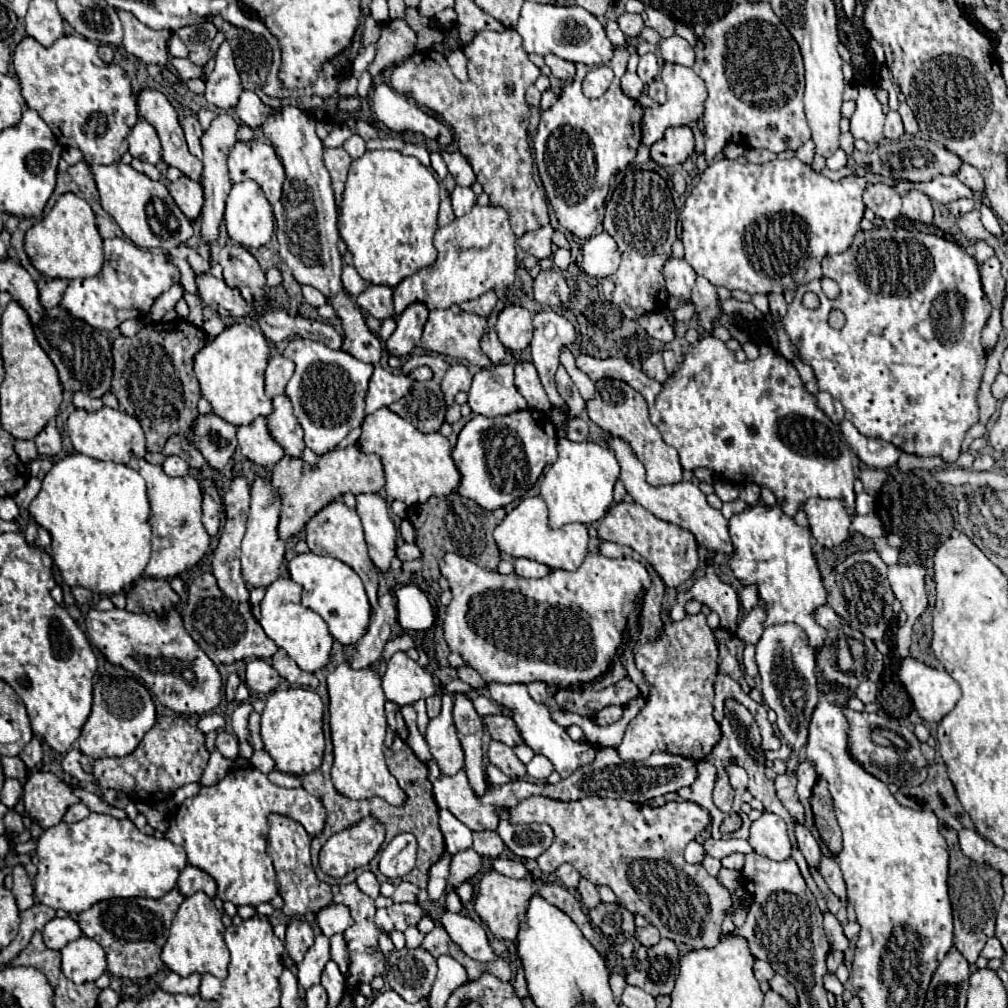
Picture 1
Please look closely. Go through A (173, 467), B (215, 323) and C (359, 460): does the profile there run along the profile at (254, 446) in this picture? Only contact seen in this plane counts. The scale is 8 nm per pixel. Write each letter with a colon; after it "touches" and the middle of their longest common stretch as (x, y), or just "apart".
A: apart
B: apart
C: touches (278, 462)

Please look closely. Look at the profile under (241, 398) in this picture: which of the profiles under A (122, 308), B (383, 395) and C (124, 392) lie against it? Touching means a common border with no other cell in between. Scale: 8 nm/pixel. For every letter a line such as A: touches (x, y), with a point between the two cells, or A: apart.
A: apart
B: apart
C: touches (194, 370)

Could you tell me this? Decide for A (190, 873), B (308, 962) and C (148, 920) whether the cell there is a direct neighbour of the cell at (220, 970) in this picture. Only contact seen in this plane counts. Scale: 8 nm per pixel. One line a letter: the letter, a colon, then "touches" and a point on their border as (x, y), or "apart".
A: touches (201, 891)
B: apart
C: touches (169, 932)

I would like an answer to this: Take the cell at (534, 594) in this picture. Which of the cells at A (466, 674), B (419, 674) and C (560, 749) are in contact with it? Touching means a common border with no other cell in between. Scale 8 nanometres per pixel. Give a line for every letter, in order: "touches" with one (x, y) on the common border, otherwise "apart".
A: touches (477, 672)
B: apart
C: touches (507, 683)

